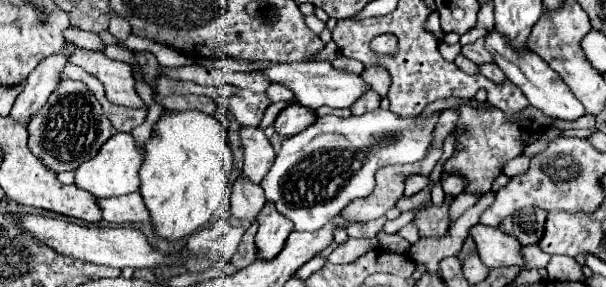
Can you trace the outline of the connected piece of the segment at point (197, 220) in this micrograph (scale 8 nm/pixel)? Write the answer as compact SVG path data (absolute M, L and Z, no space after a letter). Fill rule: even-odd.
M198 110L166 114L156 122L154 134L146 142L144 150L146 150L146 156L138 170L140 194L150 212L150 220L152 220L152 228L154 228L156 236L176 242L176 240L186 238L188 234L196 232L198 228L206 226L208 220L212 218L212 214L220 208L222 200L230 196L226 172L232 170L232 152L226 146L226 128L222 126L222 122L218 122L214 116L208 116Z

